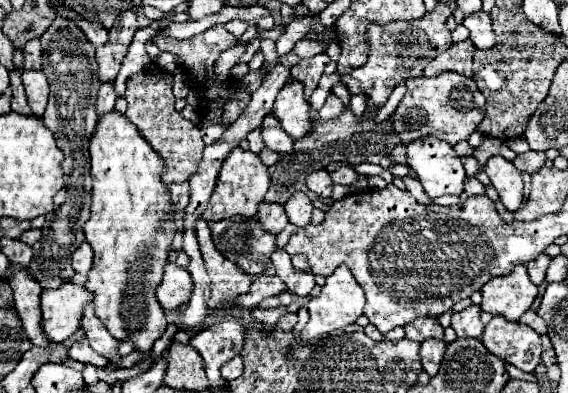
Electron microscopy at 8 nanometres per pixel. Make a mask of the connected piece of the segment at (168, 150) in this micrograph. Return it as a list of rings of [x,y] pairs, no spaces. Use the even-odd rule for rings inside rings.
[[[140,71],[140,73],[130,75],[126,81],[124,99],[128,103],[128,109],[124,115],[138,127],[140,135],[150,143],[150,147],[164,161],[162,181],[164,183],[188,181],[188,177],[196,173],[196,167],[204,151],[204,141],[202,141],[198,125],[184,119],[174,109],[176,97],[172,95],[172,75],[168,71]],[[130,99],[144,99],[144,101],[138,101],[132,105]]]

